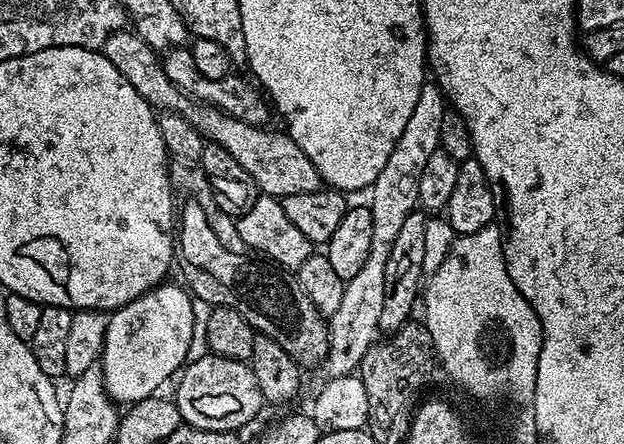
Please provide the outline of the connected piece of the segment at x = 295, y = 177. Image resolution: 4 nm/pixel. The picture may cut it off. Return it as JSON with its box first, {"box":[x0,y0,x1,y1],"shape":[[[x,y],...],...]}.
{"box":[103,29,323,197],"shape":[[[122,29],[111,33],[105,42],[103,53],[131,85],[135,85],[135,93],[149,102],[149,106],[158,112],[173,111],[177,115],[182,115],[206,141],[217,143],[257,183],[258,192],[262,195],[271,195],[274,197],[284,197],[291,193],[311,193],[312,191],[322,190],[323,180],[321,175],[311,165],[311,157],[295,145],[295,141],[284,130],[268,131],[268,126],[258,125],[256,123],[245,123],[241,119],[236,119],[227,114],[226,111],[219,110],[218,107],[210,107],[207,103],[199,103],[196,99],[190,99],[184,95],[171,81],[167,78],[167,73],[161,64],[162,56],[154,51],[143,37],[139,37],[137,32],[132,29]]]}

